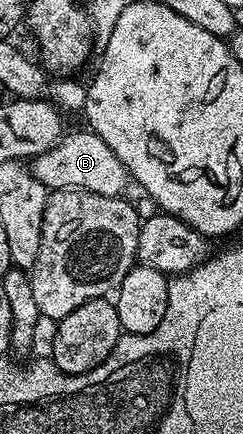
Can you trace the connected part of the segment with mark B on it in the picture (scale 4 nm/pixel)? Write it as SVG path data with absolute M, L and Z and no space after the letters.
M83 130L65 135L52 150L33 157L32 171L34 176L47 190L79 188L85 192L95 192L105 196L122 196L128 185L128 173L125 166L108 150L104 138L94 132Z

